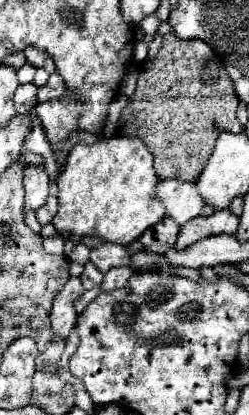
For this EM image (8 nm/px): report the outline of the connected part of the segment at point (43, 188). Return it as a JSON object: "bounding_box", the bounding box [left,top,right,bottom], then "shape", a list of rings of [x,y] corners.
{"bounding_box":[24,166,50,212],"shape":[[[28,166],[24,172],[24,212],[36,212],[40,206],[44,206],[48,194],[50,194],[50,178],[44,174],[42,166]]]}

